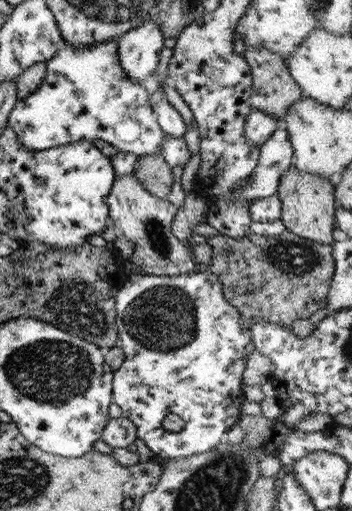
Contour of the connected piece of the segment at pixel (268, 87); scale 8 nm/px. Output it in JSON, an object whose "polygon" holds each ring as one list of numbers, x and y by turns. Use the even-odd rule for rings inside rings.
{"polygon":[[247,46,245,48,244,56,250,66,250,72,253,78,251,95,249,95,251,109,267,112,267,114,275,116,277,120,283,121,287,108,303,96,299,84,293,80,293,77,289,72,285,60,279,56,279,54,271,52,271,50,255,48,255,46,251,46,251,48]]}

